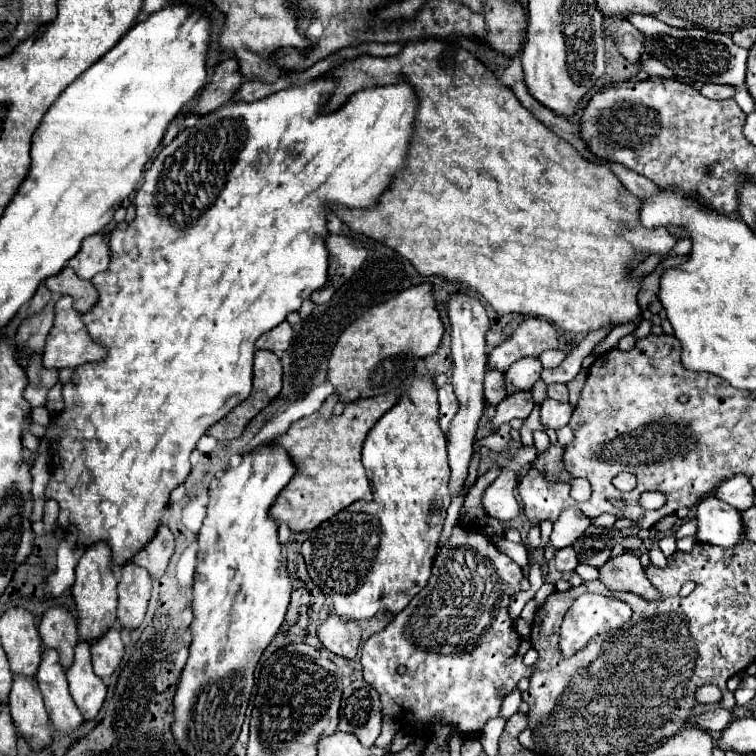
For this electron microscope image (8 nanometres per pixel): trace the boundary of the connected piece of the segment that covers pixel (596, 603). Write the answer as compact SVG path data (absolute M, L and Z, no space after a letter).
M584 593L580 595L574 605L568 609L564 623L562 623L562 633L560 633L560 649L564 657L574 655L578 649L582 649L594 635L608 633L612 629L622 627L626 621L630 621L632 609L628 603L616 599L616 597L604 597L604 595L594 595L594 593Z

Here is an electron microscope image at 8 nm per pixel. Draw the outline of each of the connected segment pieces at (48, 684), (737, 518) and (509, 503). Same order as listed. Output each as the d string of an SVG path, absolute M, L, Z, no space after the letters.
M44 649L42 663L36 673L36 681L40 685L52 727L60 735L68 735L76 731L84 719L78 713L78 707L74 705L68 693L68 681L64 677L64 669L54 649Z
M716 497L702 499L696 509L698 541L720 547L734 547L744 537L744 523L738 509Z
M514 459L500 469L500 475L482 495L484 511L500 521L510 521L520 513L520 505L516 501L516 483L518 483L518 465Z

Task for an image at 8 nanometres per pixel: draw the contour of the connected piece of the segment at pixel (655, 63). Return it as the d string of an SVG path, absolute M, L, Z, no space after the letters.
M646 57L646 61L642 61L642 65L638 65L642 71L646 71L650 77L660 75L660 77L672 77L672 71L658 59L654 57Z

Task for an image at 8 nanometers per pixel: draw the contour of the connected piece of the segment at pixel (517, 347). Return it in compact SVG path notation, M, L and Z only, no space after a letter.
M526 319L518 325L514 335L498 345L490 357L488 365L496 371L506 371L514 361L534 355L538 357L546 349L556 349L558 347L558 335L556 329L542 321L542 319Z

